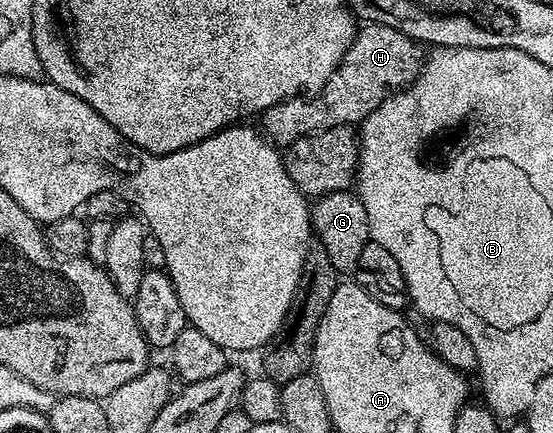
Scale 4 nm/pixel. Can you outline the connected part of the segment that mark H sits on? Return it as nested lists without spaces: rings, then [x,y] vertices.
[[[367,23],[356,32],[349,51],[320,92],[306,99],[282,101],[263,110],[262,132],[276,147],[292,145],[297,139],[338,125],[361,123],[386,97],[408,86],[421,72],[420,46],[388,25]]]

